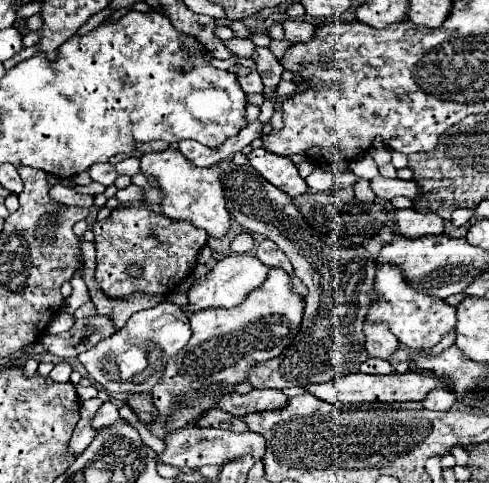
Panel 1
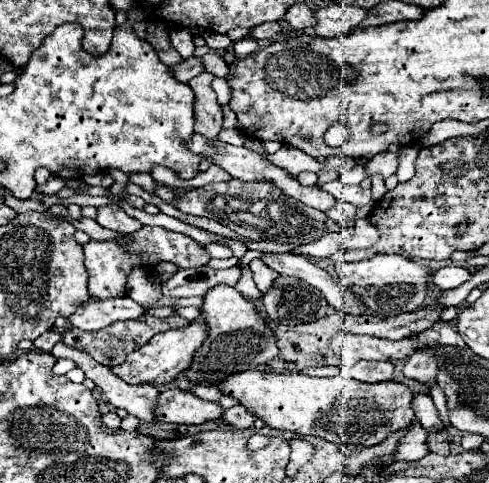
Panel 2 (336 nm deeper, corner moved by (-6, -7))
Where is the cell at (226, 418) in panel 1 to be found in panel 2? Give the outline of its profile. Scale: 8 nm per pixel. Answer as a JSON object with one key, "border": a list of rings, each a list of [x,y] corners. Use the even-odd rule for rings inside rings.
{"border":[[[57,341],[51,353],[57,359],[73,359],[75,365],[85,371],[85,377],[91,379],[103,391],[103,395],[113,407],[121,407],[129,415],[135,415],[145,423],[155,423],[151,407],[155,405],[155,399],[159,397],[157,387],[123,383],[123,379],[119,379],[117,375],[111,375],[109,367],[95,363],[95,359],[91,359],[87,353],[75,347],[69,347],[63,341]]]}

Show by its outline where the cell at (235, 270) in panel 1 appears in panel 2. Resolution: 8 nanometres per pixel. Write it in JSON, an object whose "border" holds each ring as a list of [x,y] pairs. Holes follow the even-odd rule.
{"border":[[[199,317],[189,327],[175,329],[175,331],[171,329],[171,331],[159,333],[149,343],[145,343],[139,351],[127,355],[123,365],[113,367],[111,371],[115,375],[119,375],[119,379],[123,379],[125,383],[131,383],[131,385],[143,385],[143,383],[149,383],[149,385],[169,385],[169,383],[173,383],[177,379],[177,375],[181,371],[185,371],[191,365],[193,353],[205,341],[205,329],[207,329],[207,325],[203,325],[203,317]]]}

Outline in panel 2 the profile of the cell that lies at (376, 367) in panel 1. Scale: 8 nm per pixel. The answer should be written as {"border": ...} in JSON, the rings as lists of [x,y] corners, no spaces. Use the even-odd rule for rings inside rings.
{"border":[[[423,393],[415,395],[413,397],[413,411],[419,417],[425,431],[441,431],[445,427],[443,421],[439,419],[439,411],[435,409],[429,395],[423,395]]]}

